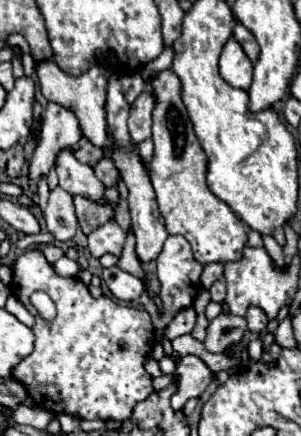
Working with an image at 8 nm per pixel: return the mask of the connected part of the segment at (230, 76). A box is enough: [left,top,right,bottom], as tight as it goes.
[219,38,253,90]

